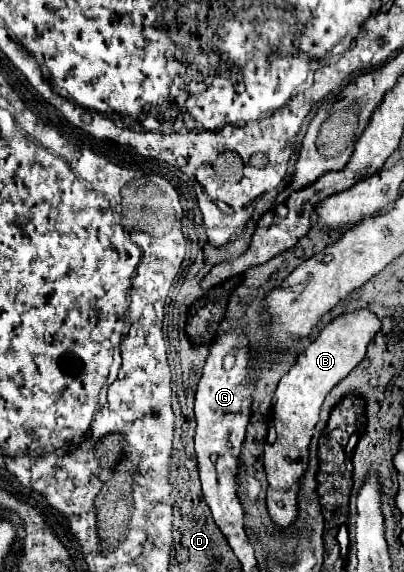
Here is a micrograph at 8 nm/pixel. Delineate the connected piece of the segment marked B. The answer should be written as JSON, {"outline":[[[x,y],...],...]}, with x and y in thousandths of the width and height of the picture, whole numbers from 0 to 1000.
{"outline":[[[884,542],[879,549],[849,549],[829,556],[790,587],[740,619],[730,640],[696,661],[676,692],[676,745],[686,766],[676,776],[656,776],[656,829],[661,829],[661,895],[681,920],[710,923],[735,906],[735,864],[745,832],[765,808],[765,773],[775,748],[790,738],[790,717],[814,682],[844,668],[899,626],[918,591],[938,580],[943,563],[913,542]]]}

